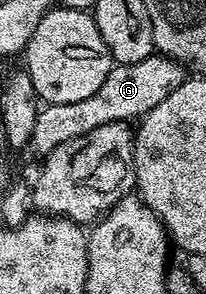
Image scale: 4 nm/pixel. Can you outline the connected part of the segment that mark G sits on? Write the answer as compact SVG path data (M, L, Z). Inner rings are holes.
M158 52L150 54L148 58L137 64L112 65L109 76L105 76L105 84L101 84L101 88L97 88L97 92L93 92L93 96L88 96L85 100L77 100L77 104L44 105L36 116L30 145L36 146L40 150L40 155L45 156L49 151L69 140L84 138L86 134L93 132L93 128L101 128L103 124L110 122L130 123L131 118L135 118L134 120L142 119L144 114L157 108L157 104L161 104L161 100L165 100L165 96L169 96L169 92L176 90L182 82L186 82L188 77L188 71L182 62L175 62L172 58L166 58Z

